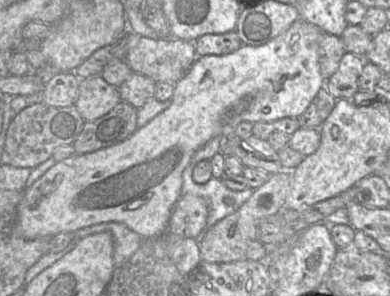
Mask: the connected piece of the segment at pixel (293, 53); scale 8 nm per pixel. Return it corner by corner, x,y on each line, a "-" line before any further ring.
299,18
286,31
264,45
251,46
243,44
239,49
230,54
198,56
184,76
175,83
171,105
166,110
156,115
144,126
137,128
131,136
117,144
56,162
31,187
25,188
23,197
17,208
17,232
26,239
37,239
41,237
53,237
62,232
75,232
100,223
120,222
139,234
143,239
158,238
165,235
172,209
182,195
182,173
194,153
200,147
214,137
234,131
241,122
273,122
282,118
298,118
306,111
319,90
326,83
321,74
319,62
319,46
322,33
325,32
317,25

